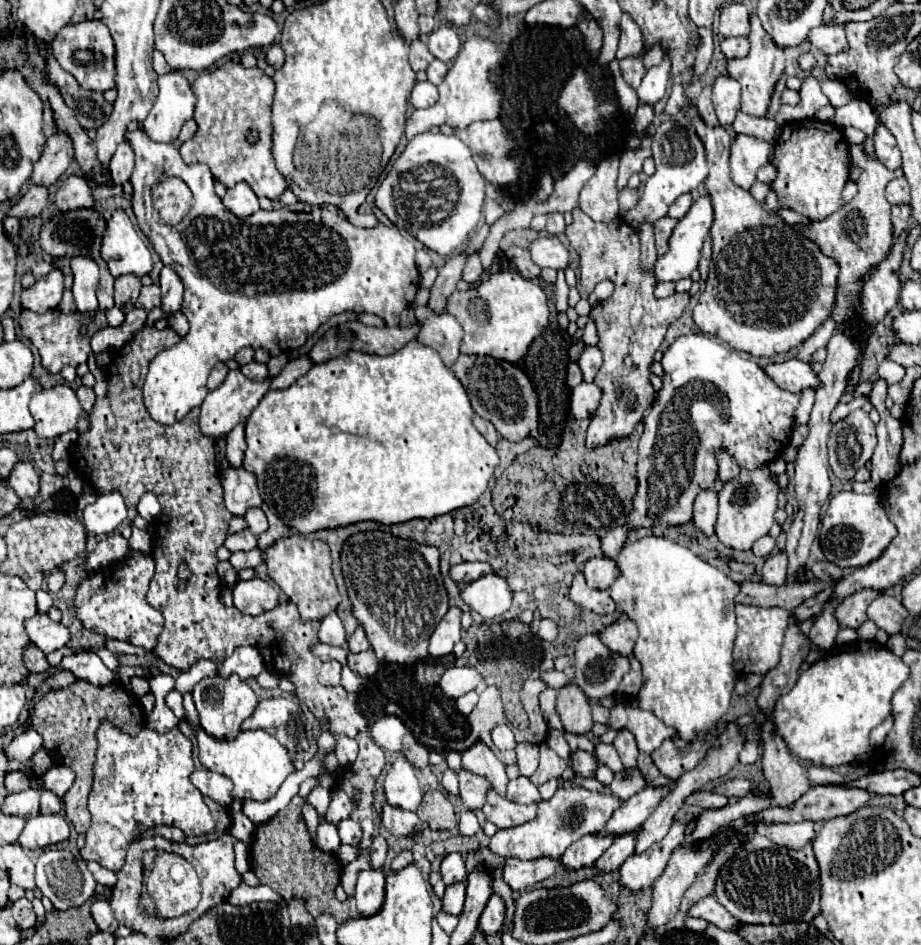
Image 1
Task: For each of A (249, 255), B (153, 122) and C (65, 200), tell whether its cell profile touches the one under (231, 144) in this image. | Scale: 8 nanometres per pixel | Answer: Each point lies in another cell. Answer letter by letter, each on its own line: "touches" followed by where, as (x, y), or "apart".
A: touches (197, 162)
B: touches (196, 101)
C: apart

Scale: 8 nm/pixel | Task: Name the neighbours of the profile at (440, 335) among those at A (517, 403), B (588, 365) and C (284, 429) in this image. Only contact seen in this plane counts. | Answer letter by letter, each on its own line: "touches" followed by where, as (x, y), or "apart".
A: touches (455, 361)
B: apart
C: touches (436, 351)

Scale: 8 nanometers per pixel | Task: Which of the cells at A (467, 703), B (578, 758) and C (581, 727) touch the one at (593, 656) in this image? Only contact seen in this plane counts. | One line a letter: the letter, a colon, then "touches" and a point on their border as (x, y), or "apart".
A: apart
B: apart
C: touches (581, 689)

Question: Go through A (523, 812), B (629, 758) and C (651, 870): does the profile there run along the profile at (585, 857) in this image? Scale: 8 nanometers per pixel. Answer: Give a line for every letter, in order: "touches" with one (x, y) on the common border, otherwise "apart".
A: apart
B: apart
C: apart

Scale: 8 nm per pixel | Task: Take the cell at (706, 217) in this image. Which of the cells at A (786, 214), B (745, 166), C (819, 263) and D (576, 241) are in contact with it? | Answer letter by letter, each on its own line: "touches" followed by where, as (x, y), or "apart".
A: apart
B: apart
C: touches (713, 212)
D: touches (655, 275)

